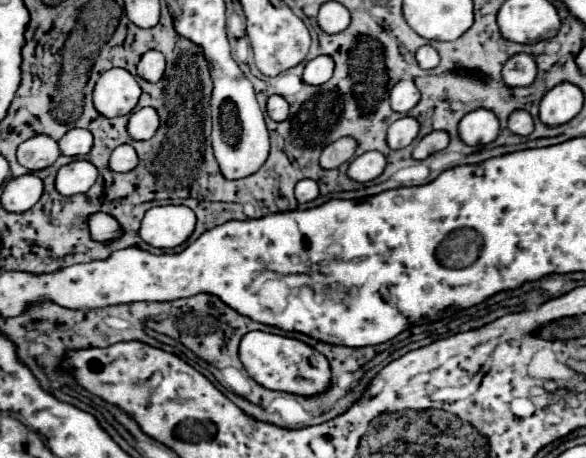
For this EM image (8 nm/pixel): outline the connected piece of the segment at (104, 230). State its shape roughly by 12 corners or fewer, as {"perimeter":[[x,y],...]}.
{"perimeter":[[92,214],[92,238],[118,238],[122,228],[110,214]]}

